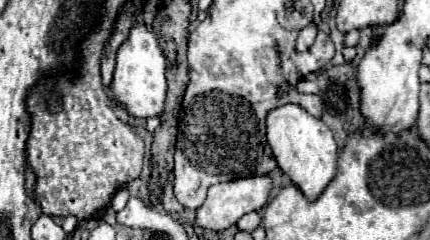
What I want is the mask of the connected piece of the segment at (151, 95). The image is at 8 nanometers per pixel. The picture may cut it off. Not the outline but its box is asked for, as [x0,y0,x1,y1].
[111,24,167,118]

